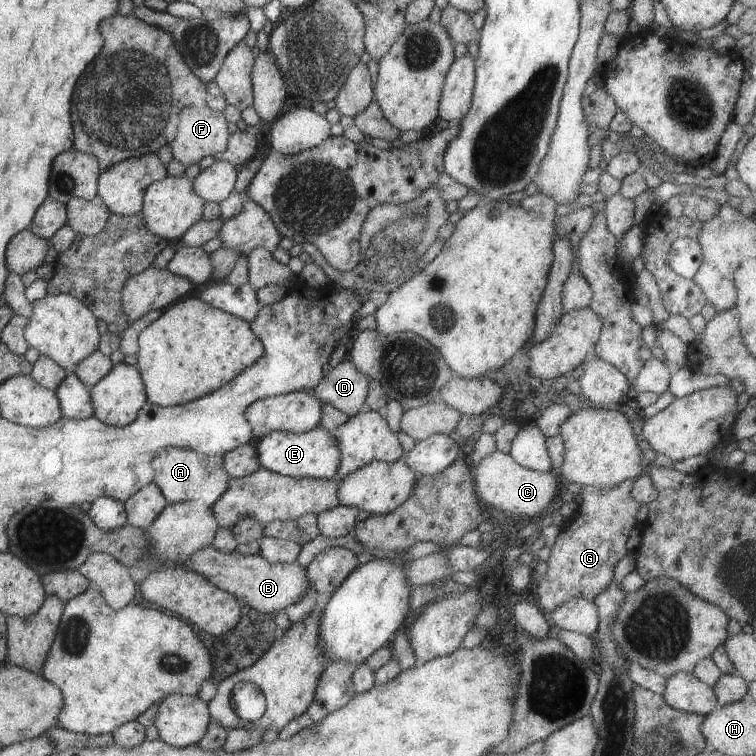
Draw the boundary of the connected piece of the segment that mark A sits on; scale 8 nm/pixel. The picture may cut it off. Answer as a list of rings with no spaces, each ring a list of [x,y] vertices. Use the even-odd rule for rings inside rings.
[[[167,447],[154,452],[151,468],[155,472],[153,482],[159,486],[168,503],[198,500],[210,507],[228,487],[230,476],[223,470],[222,457],[199,454],[191,449]]]

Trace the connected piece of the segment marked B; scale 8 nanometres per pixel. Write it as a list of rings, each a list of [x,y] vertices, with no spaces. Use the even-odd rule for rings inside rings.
[[[212,545],[204,546],[195,552],[192,552],[186,559],[183,559],[180,564],[175,563],[174,566],[183,566],[185,569],[196,572],[207,579],[211,584],[214,584],[222,591],[228,592],[236,596],[237,600],[241,601],[242,605],[249,608],[254,608],[259,612],[276,613],[289,605],[297,602],[304,595],[305,589],[310,584],[306,577],[304,568],[301,568],[297,561],[293,563],[272,563],[265,560],[261,555],[242,555],[235,549],[224,553],[219,549],[213,548]]]

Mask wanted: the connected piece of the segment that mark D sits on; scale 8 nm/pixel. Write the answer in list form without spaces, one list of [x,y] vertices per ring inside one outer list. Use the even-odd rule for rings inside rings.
[[[348,357],[321,377],[312,388],[314,396],[329,403],[348,417],[366,409],[366,392],[369,378],[359,372]]]

